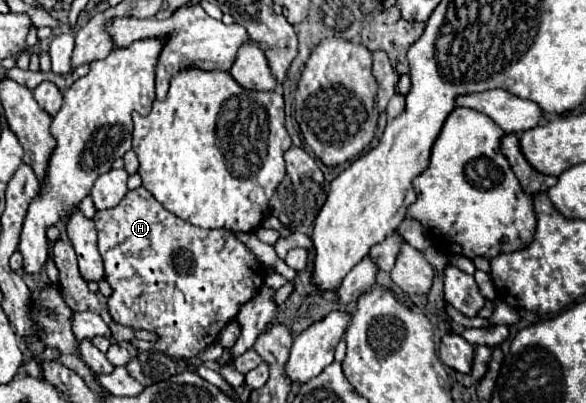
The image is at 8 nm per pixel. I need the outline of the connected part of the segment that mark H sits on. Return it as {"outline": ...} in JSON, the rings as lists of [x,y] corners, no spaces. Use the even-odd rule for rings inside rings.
{"outline":[[[143,186],[127,192],[127,196],[109,210],[101,210],[93,218],[99,232],[99,252],[105,262],[105,280],[111,286],[107,308],[117,324],[133,330],[157,332],[155,342],[131,340],[135,348],[155,348],[173,358],[195,358],[207,346],[219,340],[221,330],[237,318],[241,304],[247,304],[265,282],[265,266],[249,252],[241,240],[229,230],[197,228],[169,210],[165,210]]]}

